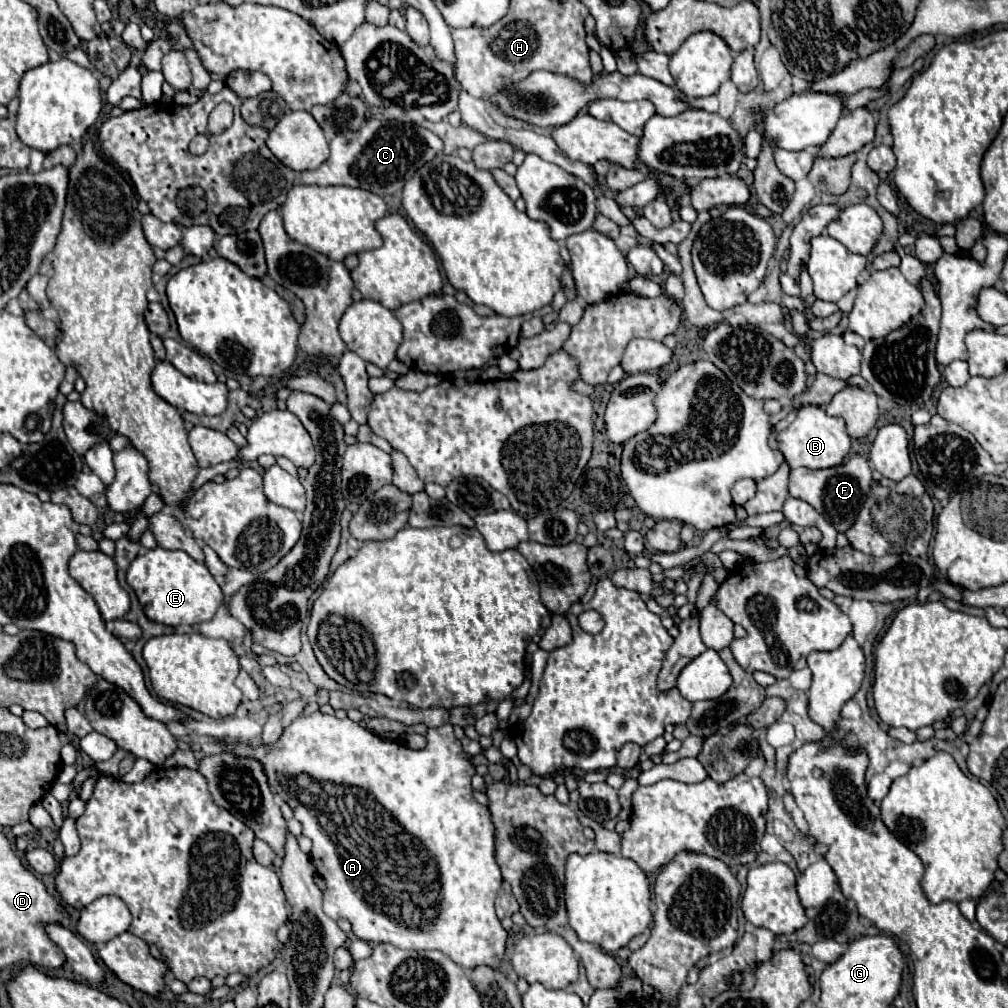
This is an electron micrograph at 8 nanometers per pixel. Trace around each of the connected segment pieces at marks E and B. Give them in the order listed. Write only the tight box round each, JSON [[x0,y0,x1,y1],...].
[[127,546,223,626],[777,406,851,468]]

